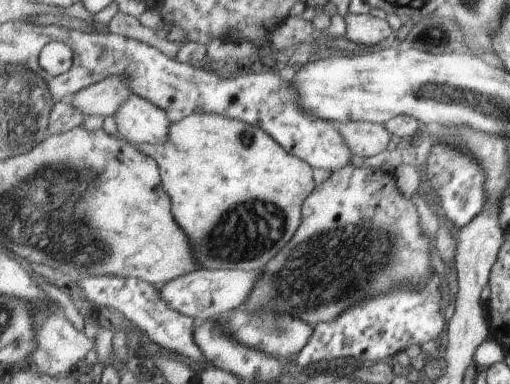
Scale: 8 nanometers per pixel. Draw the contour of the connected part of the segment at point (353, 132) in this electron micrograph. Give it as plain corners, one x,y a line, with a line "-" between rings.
349,121
338,125
339,132
346,140
350,151
357,158
380,155
393,144
392,134
384,124
369,121

